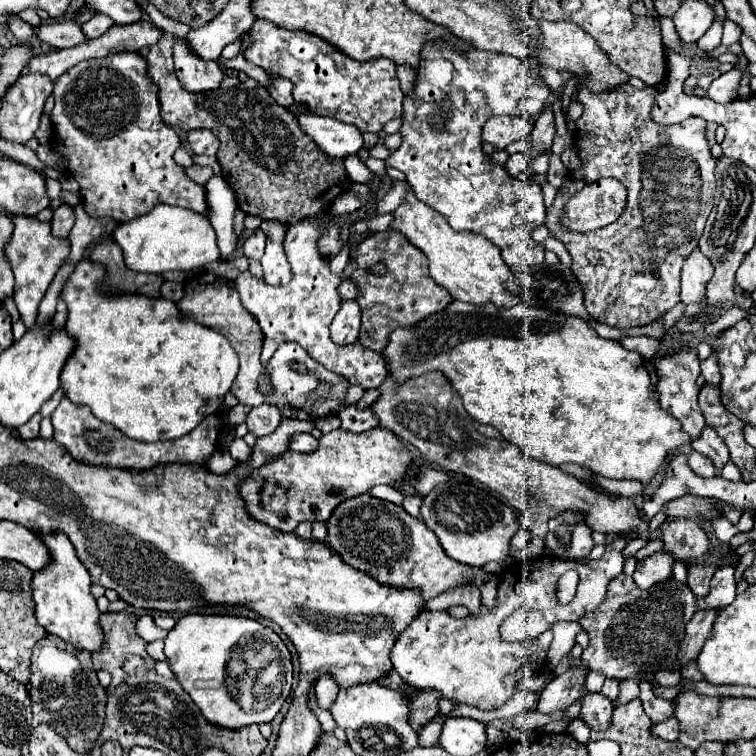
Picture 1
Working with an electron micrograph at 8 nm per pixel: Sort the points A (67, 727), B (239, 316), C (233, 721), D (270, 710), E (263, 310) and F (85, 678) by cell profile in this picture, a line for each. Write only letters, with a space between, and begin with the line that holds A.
A F
B
C D
E

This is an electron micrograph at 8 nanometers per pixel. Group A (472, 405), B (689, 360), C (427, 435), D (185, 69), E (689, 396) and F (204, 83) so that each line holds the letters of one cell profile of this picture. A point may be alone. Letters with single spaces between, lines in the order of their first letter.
A
B E
C
D F

